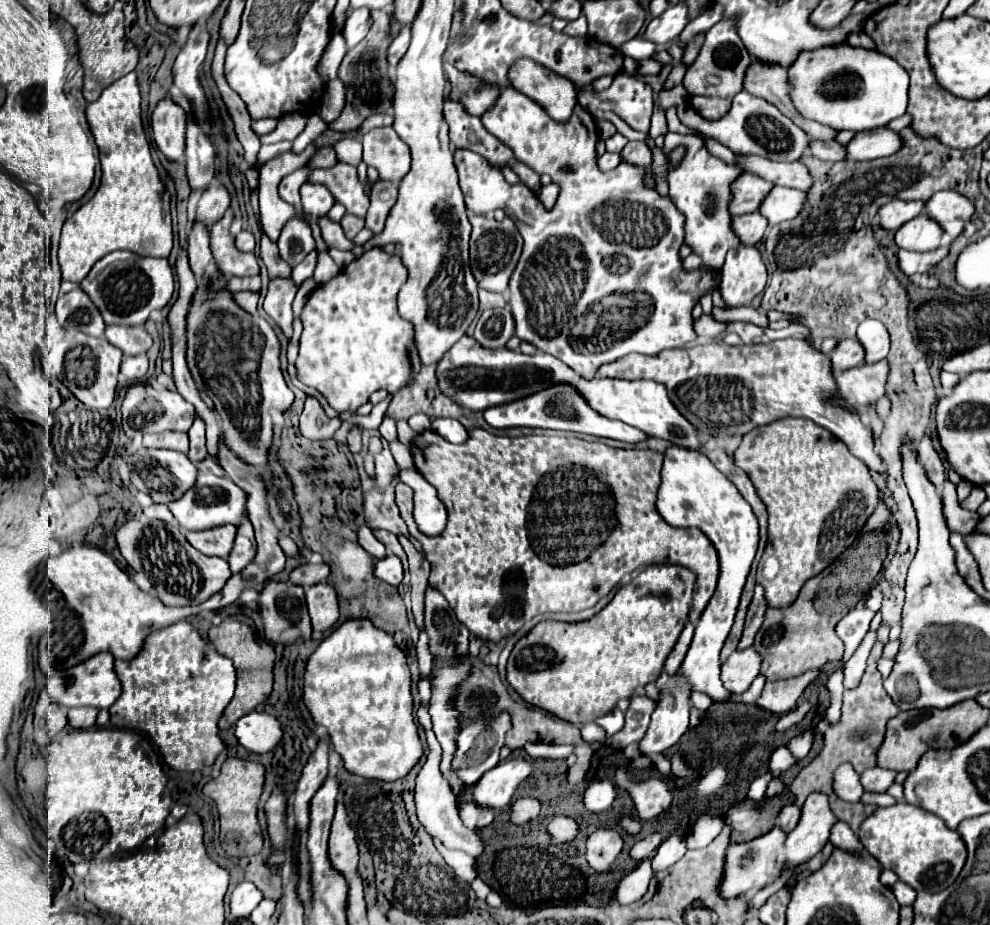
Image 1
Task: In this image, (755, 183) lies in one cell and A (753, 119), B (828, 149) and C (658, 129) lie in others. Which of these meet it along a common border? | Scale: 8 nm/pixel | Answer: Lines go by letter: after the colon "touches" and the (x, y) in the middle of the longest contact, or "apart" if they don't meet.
A: apart
B: apart
C: apart

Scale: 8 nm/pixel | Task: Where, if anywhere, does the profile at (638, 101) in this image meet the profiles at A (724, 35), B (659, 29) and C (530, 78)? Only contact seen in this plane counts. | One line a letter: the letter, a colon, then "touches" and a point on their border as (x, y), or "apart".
A: apart
B: apart
C: touches (578, 96)

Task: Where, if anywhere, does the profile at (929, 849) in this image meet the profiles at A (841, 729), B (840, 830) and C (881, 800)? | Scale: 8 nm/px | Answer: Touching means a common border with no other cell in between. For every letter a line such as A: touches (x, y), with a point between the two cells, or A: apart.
A: touches (861, 823)
B: touches (859, 840)
C: touches (887, 806)

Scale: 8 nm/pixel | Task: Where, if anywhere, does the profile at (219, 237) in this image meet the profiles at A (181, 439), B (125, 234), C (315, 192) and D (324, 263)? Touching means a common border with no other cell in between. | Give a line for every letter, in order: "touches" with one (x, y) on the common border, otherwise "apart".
A: apart
B: apart
C: apart
D: apart

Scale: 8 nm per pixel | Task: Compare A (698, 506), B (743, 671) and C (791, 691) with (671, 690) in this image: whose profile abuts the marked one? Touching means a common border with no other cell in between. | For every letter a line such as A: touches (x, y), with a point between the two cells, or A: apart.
A: touches (686, 679)
B: apart
C: apart

